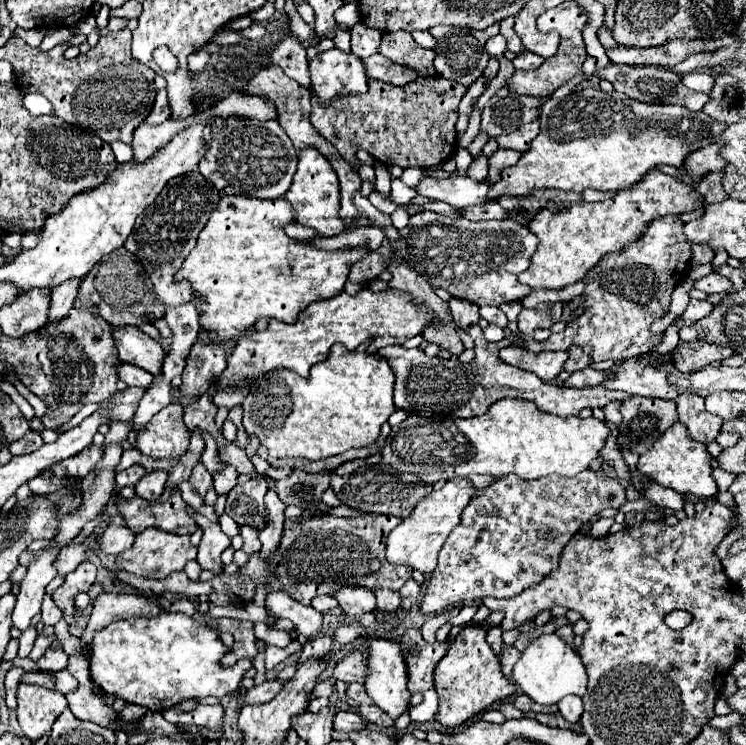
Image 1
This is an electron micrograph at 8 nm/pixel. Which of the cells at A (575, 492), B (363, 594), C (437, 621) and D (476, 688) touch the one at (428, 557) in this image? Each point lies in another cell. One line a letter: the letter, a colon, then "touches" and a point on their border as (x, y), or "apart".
A: touches (450, 532)
B: apart
C: apart
D: apart

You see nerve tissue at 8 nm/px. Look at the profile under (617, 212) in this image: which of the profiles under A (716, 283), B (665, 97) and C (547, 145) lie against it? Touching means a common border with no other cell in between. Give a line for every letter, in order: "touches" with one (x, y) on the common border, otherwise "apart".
A: apart
B: apart
C: touches (638, 180)

